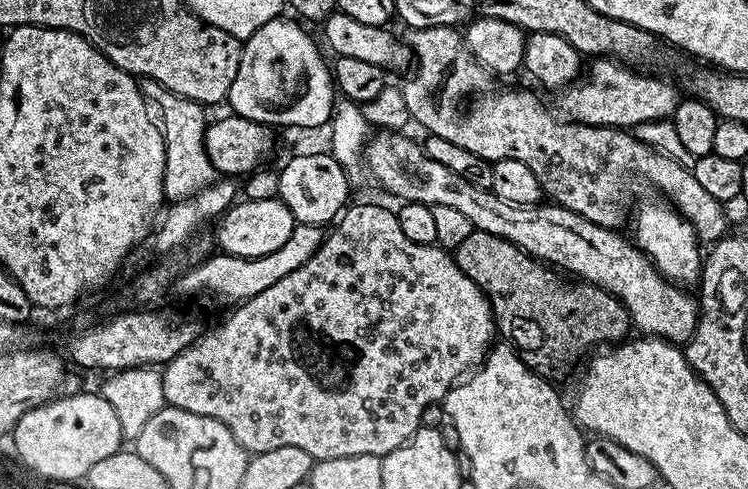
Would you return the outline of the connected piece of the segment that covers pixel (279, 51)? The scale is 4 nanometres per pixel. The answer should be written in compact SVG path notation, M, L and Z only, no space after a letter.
M277 18L266 22L266 26L262 26L250 39L243 41L238 74L230 85L226 104L227 107L232 107L229 109L237 116L269 126L281 124L281 129L284 130L290 127L319 126L331 121L333 105L338 99L333 73L328 64L324 65L315 42L299 28L301 25L295 19L292 19L293 21L284 19Z

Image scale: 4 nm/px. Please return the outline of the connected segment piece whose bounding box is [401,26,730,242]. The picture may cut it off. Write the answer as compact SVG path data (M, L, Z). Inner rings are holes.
M438 26L437 28L413 28L407 33L406 43L412 49L412 59L414 67L411 69L412 77L405 83L403 82L401 92L406 100L407 109L411 119L417 124L420 123L425 128L428 136L437 136L438 138L446 138L446 142L454 142L454 146L462 146L462 150L470 150L470 154L474 154L479 160L485 162L495 162L498 160L513 160L514 162L522 162L526 166L530 166L530 171L534 174L534 178L538 178L543 195L549 201L560 204L564 208L569 208L571 212L578 213L582 218L586 218L590 222L594 222L603 228L619 229L620 223L624 220L624 207L628 204L628 192L624 189L624 183L627 182L628 176L637 176L640 180L645 180L652 188L657 188L659 195L667 199L668 203L684 217L685 220L692 223L692 229L696 231L696 238L701 242L715 242L722 239L729 231L728 216L724 213L725 205L706 194L706 190L702 190L702 185L698 183L698 178L694 178L691 167L679 164L674 158L663 156L662 153L656 152L648 144L643 144L638 137L631 131L623 128L603 128L602 126L590 126L589 124L578 124L567 118L561 118L559 115L552 116L552 112L535 96L532 92L519 92L516 88L504 88L501 92L488 92L492 88L493 73L483 68L475 58L472 57L472 51L469 50L467 44L464 43L463 35L456 28L447 28L446 26ZM475 92L484 92L465 112L456 112L456 103L463 96L472 96Z

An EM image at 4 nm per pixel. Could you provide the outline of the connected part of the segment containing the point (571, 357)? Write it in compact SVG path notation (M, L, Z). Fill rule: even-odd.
M473 230L470 236L455 248L454 255L456 265L460 267L462 274L466 274L470 282L474 282L484 291L484 296L492 308L496 332L504 335L501 337L519 352L520 361L529 370L542 377L555 377L555 372L564 372L571 364L578 363L580 356L587 357L601 346L615 346L633 331L632 319L626 306L622 306L622 302L618 302L614 294L587 282L565 278L559 271L528 255L509 240Z

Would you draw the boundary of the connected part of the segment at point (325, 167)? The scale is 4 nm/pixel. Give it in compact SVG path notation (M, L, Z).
M326 153L305 157L293 155L290 160L285 168L279 169L280 191L278 198L290 210L290 214L296 219L297 224L331 225L349 203L350 181L342 165L331 154Z

